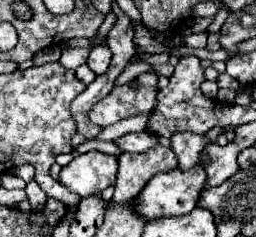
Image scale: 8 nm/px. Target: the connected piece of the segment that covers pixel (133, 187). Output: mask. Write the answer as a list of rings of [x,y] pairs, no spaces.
[[[162,145],[150,149],[148,153],[122,153],[118,161],[120,169],[116,177],[116,191],[112,197],[112,203],[118,205],[130,203],[156,173],[176,169],[178,163],[174,151]]]

